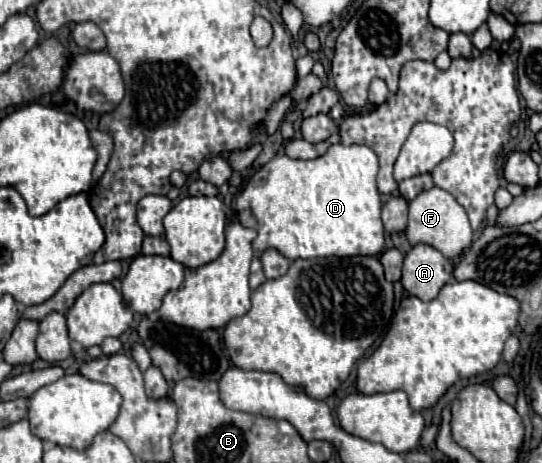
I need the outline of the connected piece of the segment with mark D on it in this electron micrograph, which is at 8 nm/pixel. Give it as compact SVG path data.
M332 144L324 156L314 158L314 160L292 160L288 156L274 156L268 164L264 164L246 184L246 188L240 192L240 196L236 198L236 212L238 212L238 220L244 226L250 226L258 232L258 236L252 242L252 248L256 252L264 252L268 248L278 250L282 256L286 256L288 260L298 260L298 258L320 258L320 256L378 256L384 250L384 226L380 220L380 194L376 190L376 174L378 174L378 156L372 148L366 146L344 146L344 144Z

